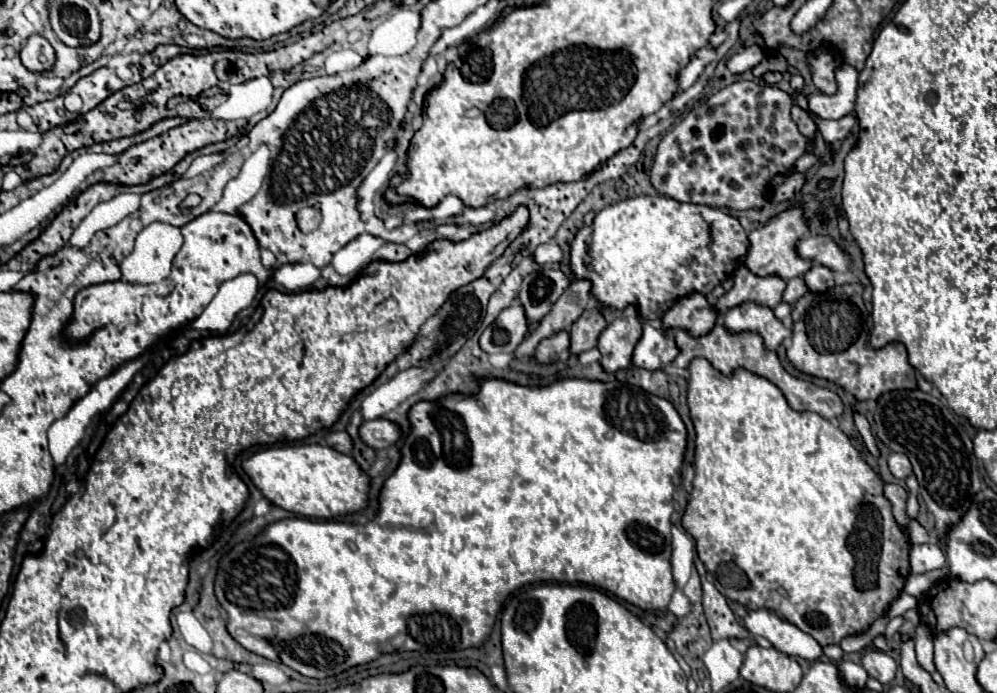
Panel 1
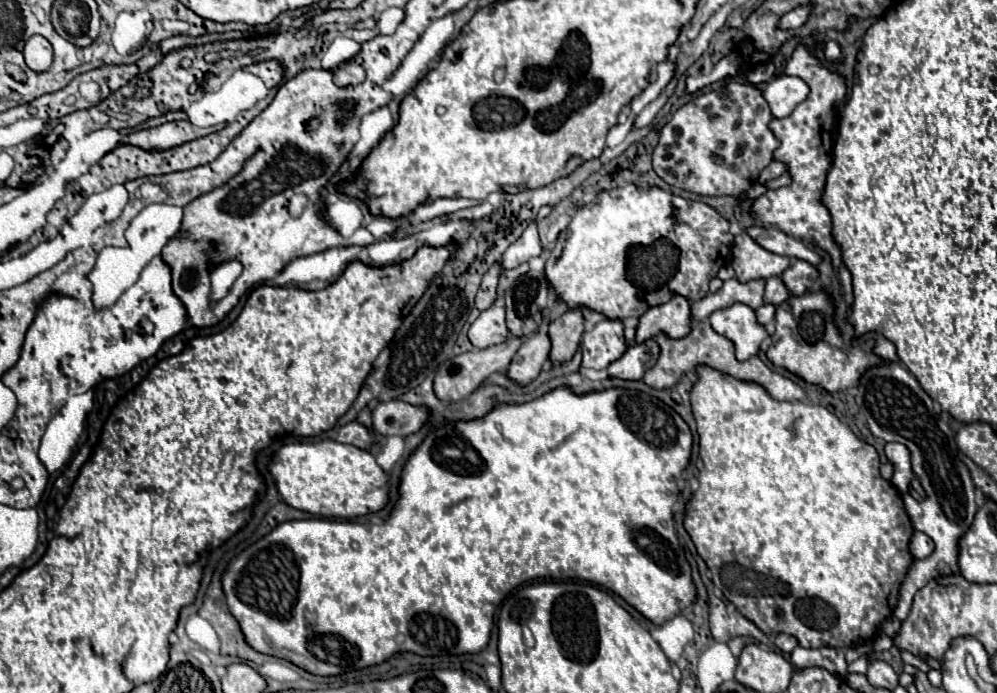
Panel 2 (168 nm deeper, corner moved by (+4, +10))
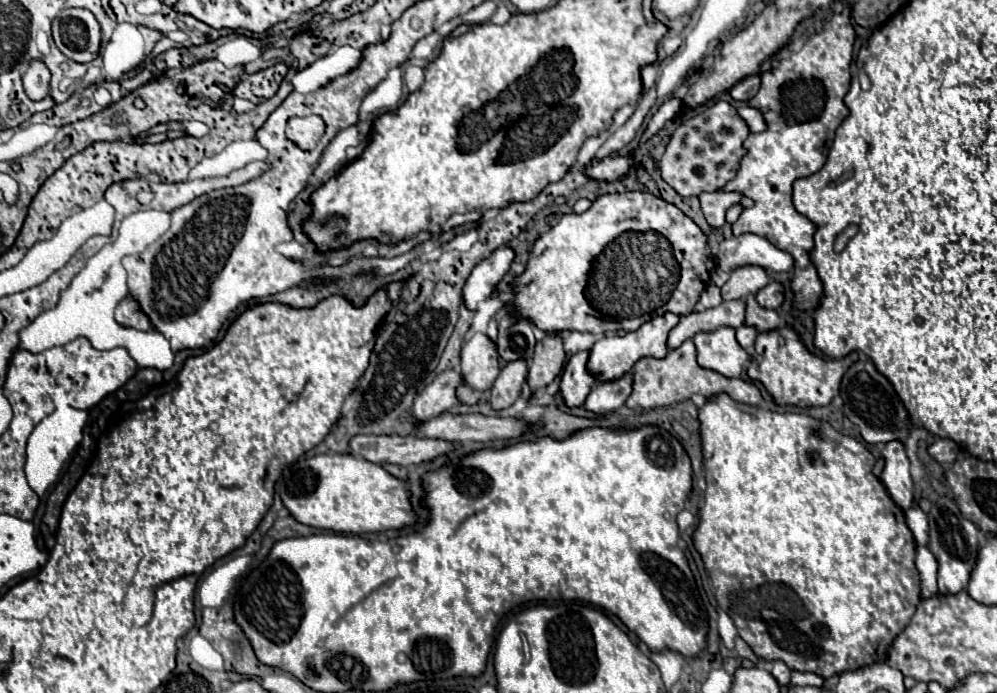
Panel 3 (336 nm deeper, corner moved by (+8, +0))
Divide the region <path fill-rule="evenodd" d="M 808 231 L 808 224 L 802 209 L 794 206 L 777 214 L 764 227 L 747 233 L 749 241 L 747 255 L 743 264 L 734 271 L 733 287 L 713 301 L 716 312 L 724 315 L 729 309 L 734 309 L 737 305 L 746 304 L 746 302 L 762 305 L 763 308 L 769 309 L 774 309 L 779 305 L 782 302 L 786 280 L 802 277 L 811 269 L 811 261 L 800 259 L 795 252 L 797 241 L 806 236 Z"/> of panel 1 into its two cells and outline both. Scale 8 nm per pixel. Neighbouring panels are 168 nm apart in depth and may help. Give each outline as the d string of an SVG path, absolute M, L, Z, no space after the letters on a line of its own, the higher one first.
M794 206L780 212L764 227L747 233L749 246L742 265L756 277L777 276L784 280L802 277L811 269L812 264L811 261L800 259L795 252L795 245L800 238L809 233L808 231L808 224L801 208Z
M740 265L734 271L734 285L720 298L713 301L714 309L724 315L729 309L737 305L752 304L762 305L763 308L774 309L782 302L782 295L786 280L777 276L756 277L748 272L745 265Z

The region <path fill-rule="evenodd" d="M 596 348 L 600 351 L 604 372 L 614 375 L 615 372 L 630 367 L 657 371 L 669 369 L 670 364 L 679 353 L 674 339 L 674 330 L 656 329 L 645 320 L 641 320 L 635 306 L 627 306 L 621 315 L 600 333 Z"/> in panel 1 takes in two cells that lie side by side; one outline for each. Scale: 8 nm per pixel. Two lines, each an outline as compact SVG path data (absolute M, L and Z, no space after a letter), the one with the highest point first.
M627 306L621 315L600 333L596 348L600 351L604 372L615 372L632 366L631 358L637 342L642 337L642 320L635 306Z
M642 320L642 337L633 350L631 367L667 371L678 353L674 330L656 329Z

